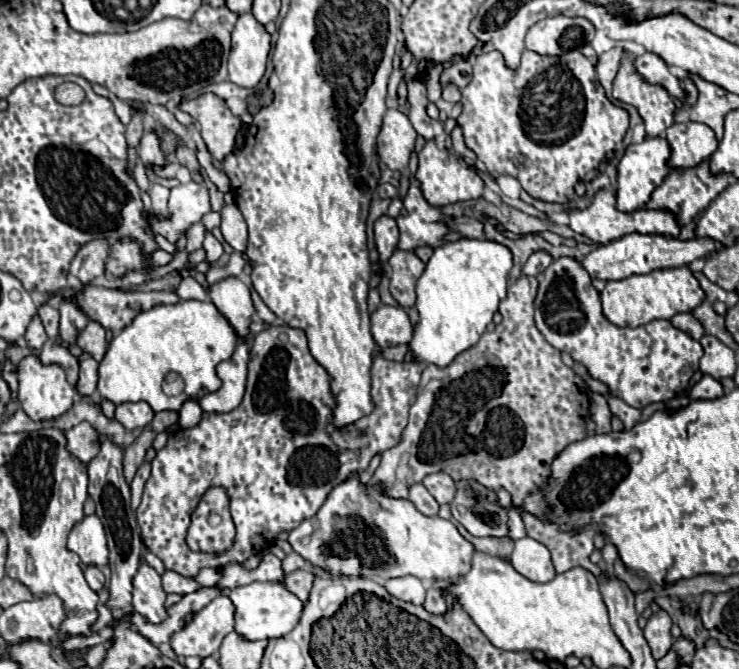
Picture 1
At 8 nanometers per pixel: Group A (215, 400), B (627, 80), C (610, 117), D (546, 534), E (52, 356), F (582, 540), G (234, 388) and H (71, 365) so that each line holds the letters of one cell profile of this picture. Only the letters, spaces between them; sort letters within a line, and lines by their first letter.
A G
B
C
D F
E H

